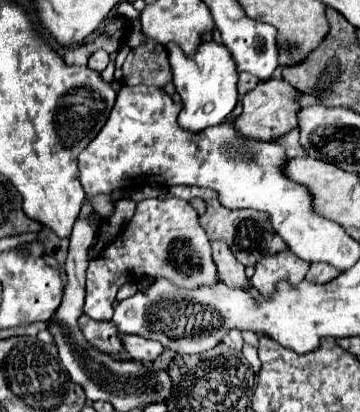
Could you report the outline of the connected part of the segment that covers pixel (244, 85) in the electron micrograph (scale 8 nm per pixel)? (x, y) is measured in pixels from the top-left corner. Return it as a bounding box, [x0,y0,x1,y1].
[238,73,258,97]

